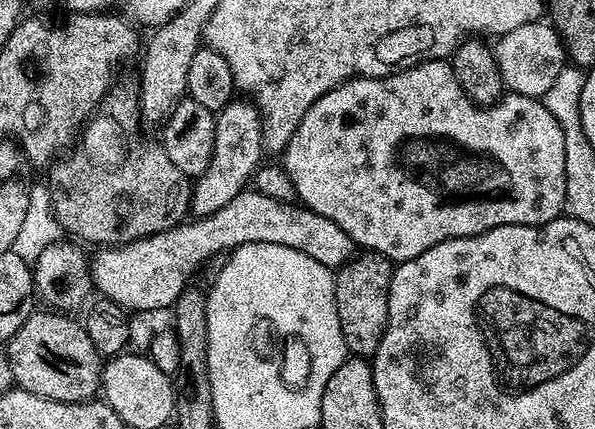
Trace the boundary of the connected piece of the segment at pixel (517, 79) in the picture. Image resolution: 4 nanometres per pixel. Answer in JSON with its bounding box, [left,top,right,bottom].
[495,20,567,99]

